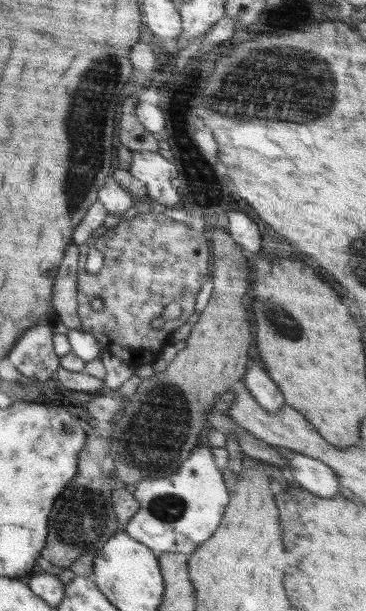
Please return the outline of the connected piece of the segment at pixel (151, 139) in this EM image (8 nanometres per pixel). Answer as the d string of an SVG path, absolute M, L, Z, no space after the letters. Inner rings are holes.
M139 95L127 97L121 103L121 111L119 111L119 119L117 119L117 128L119 130L119 143L135 151L159 151L157 147L157 139L147 128L141 125L141 122L134 115L134 109L139 103Z

